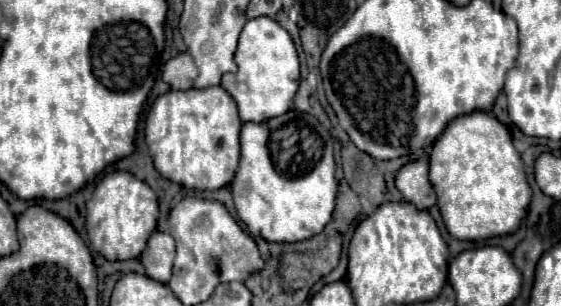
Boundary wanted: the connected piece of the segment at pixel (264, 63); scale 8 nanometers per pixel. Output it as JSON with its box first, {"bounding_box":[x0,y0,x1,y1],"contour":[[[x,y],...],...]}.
{"bounding_box":[221,17,299,123],"contour":[[[269,17],[249,19],[239,37],[235,63],[237,73],[225,73],[221,87],[235,99],[241,121],[261,123],[291,109],[299,89],[299,55],[289,33],[277,21]]]}

